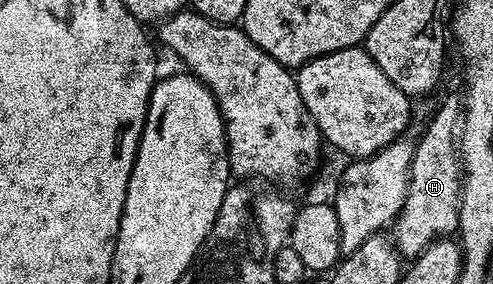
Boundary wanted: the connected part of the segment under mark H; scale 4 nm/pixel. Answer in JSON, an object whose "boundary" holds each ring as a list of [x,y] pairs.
{"boundary":[[[449,95],[426,125],[421,140],[416,140],[413,159],[409,163],[409,188],[391,227],[391,238],[406,260],[416,259],[436,239],[452,236],[457,230],[463,178],[459,158],[459,124],[462,119],[462,96]]]}

